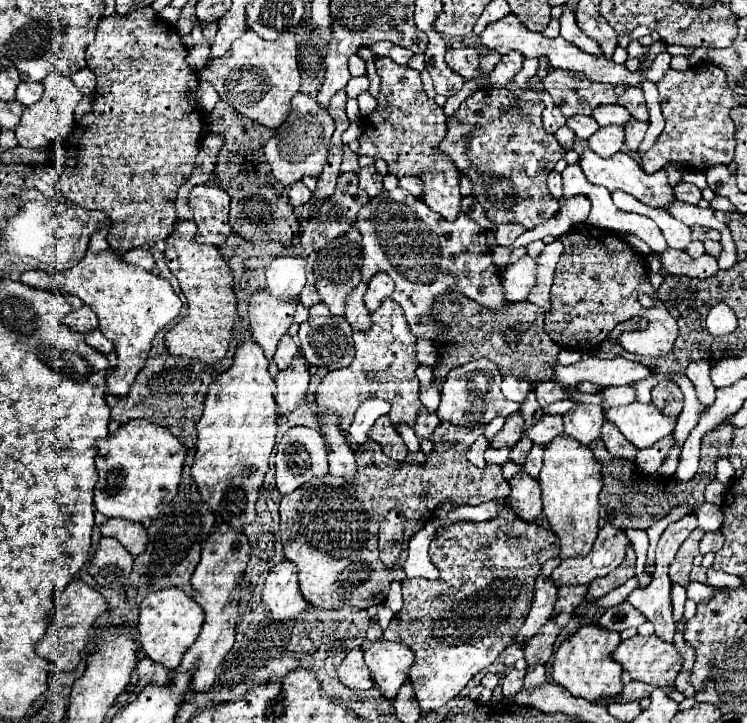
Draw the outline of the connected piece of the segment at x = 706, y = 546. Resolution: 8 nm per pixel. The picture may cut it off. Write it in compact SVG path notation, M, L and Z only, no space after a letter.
M717 530L713 534L705 534L701 540L701 554L709 554L709 552L719 552L723 546L723 534Z

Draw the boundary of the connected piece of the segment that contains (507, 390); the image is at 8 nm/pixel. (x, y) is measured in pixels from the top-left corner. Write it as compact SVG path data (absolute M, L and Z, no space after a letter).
M503 376L503 394L507 400L513 400L513 402L523 402L527 398L527 394L535 388L533 382L527 382L527 380L519 380L515 376Z

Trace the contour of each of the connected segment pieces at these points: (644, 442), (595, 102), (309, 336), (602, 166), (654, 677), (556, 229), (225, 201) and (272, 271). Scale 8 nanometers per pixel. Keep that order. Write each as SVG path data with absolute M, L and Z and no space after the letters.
M633 402L629 406L613 406L605 416L619 428L619 432L637 448L649 448L661 438L673 434L677 418L665 416L655 404Z
M560 69L549 73L543 79L543 84L553 102L565 114L565 118L577 114L591 116L593 108L601 104L615 104L617 100L613 86L571 77L569 73L560 74Z
M319 302L309 308L309 320L301 324L299 328L299 340L303 348L303 356L311 366L327 368L327 370L339 370L351 364L355 356L355 344L353 344L353 332L349 322L343 316L333 316L329 308Z
M587 150L587 152L581 154L581 166L583 166L583 172L589 178L589 182L599 184L599 186L605 186L609 192L615 192L615 190L629 192L639 202L643 202L647 206L653 206L653 208L669 208L669 204L675 202L675 192L673 192L673 186L667 182L665 170L659 170L655 174L647 174L639 166L639 162L635 162L629 154L617 152L611 158L601 158L601 156L593 154L591 150Z
M633 636L623 640L613 654L613 660L629 670L633 680L651 686L671 686L681 672L683 658L677 648L663 642L659 636Z
M573 196L569 202L565 202L565 206L559 210L559 214L555 218L521 234L521 238L515 240L513 248L527 246L529 242L535 242L535 240L543 240L547 234L561 236L561 234L565 234L565 230L569 230L569 226L585 222L589 216L589 210L591 210L591 202L585 196Z
M195 186L189 196L189 206L195 214L199 244L221 246L231 234L229 218L229 196L217 186Z
M277 256L267 268L267 290L279 298L299 296L305 286L305 256Z

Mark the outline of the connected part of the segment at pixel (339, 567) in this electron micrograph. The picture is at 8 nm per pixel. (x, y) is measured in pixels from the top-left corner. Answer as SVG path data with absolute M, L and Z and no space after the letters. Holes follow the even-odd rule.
M439 424L431 436L435 450L419 466L393 462L375 442L367 440L355 452L355 476L335 478L325 474L321 478L311 478L313 484L309 488L297 488L295 492L285 494L279 506L281 542L285 558L299 568L299 584L305 600L319 608L369 608L385 602L389 584L405 580L399 564L393 570L381 566L377 550L379 524L391 506L397 506L405 514L405 532L417 532L431 520L431 512L444 502L477 506L489 500L507 498L509 482L503 478L501 465L479 468L465 458L469 446L481 435L483 428L461 430L461 426ZM473 482L477 500L473 500Z

